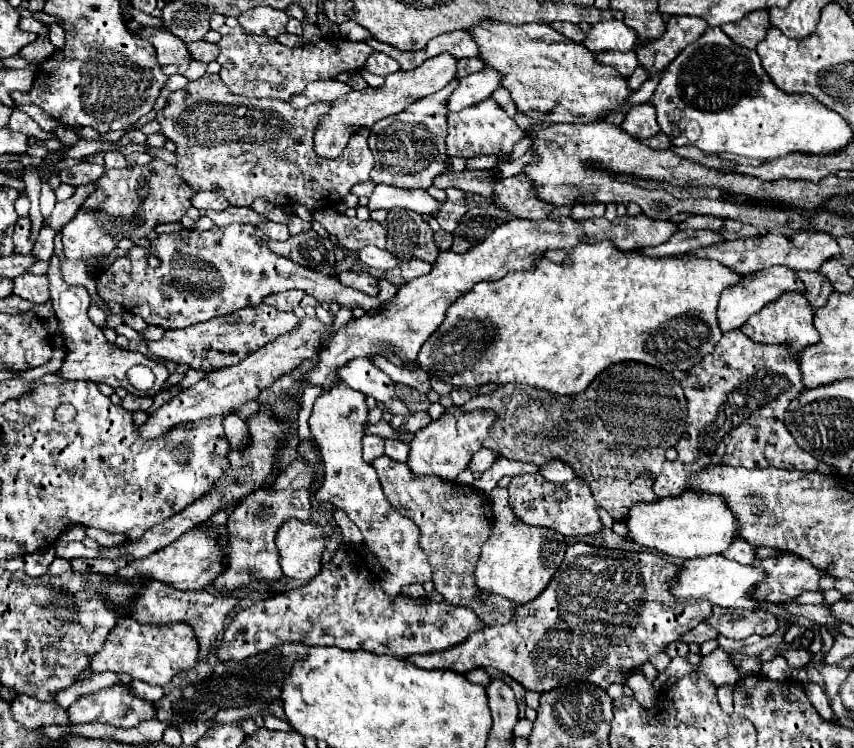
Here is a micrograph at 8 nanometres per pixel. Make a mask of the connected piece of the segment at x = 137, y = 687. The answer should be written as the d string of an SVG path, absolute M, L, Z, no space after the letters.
M134 680L132 684L128 684L128 688L130 688L136 696L140 696L140 698L144 698L144 700L150 700L150 702L158 702L158 700L164 696L164 692L162 692L160 686L144 684L142 680Z

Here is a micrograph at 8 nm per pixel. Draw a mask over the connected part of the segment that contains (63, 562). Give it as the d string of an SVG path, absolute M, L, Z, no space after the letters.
M56 558L50 566L50 574L52 576L62 576L66 572L72 572L72 562L66 560L66 558Z

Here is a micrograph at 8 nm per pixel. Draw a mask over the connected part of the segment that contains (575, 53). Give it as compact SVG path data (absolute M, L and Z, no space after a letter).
M484 20L472 28L470 34L480 46L480 58L502 72L502 86L510 90L516 108L538 122L590 124L628 104L628 98L634 94L628 86L628 78L620 76L610 66L602 66L588 48L568 40L552 26L512 26L506 22Z

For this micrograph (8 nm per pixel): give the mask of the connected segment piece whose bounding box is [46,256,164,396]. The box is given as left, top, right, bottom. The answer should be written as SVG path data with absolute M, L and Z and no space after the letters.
M56 256L50 258L50 268L48 268L48 280L50 280L50 296L52 296L52 304L54 304L54 312L60 320L60 332L64 334L64 340L66 340L66 350L68 350L68 356L62 364L62 368L58 370L60 376L64 376L66 380L92 380L92 382L104 382L104 384L110 384L114 388L118 386L124 386L130 394L148 394L148 396L154 396L158 394L162 388L164 388L164 382L156 382L152 390L148 392L140 392L130 386L128 378L126 378L126 372L130 366L134 364L143 364L149 368L153 368L157 365L157 362L140 354L140 352L130 352L130 350L124 350L124 348L118 348L114 344L110 344L102 330L92 324L92 320L86 316L86 310L90 306L90 296L88 296L88 290L80 288L80 286L68 286L62 276L60 276L60 260Z

